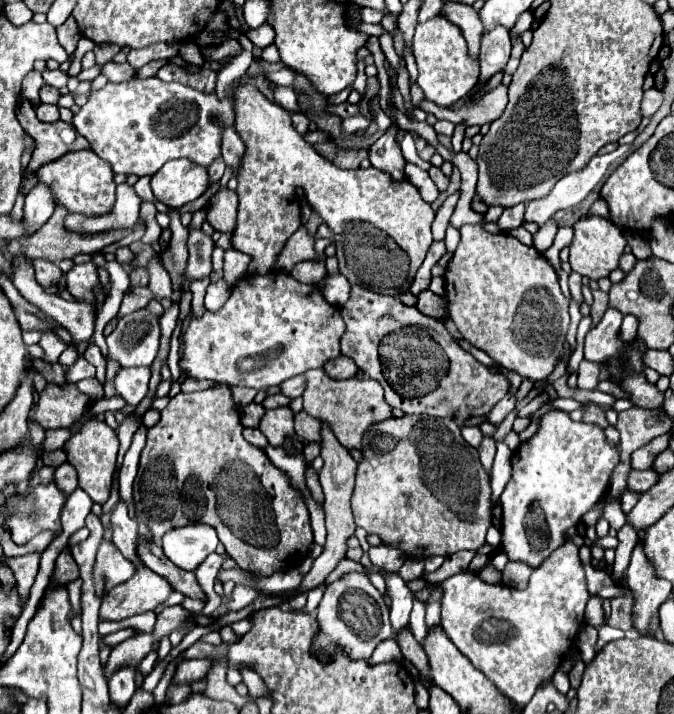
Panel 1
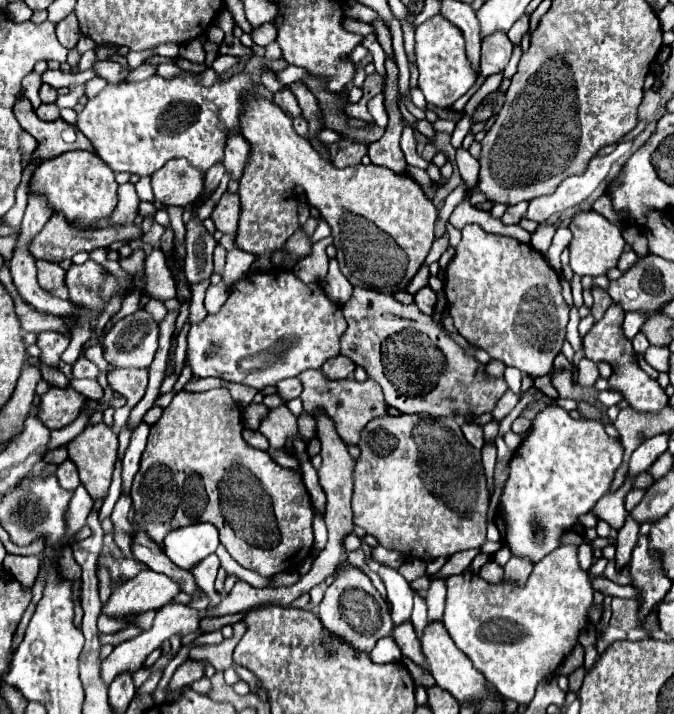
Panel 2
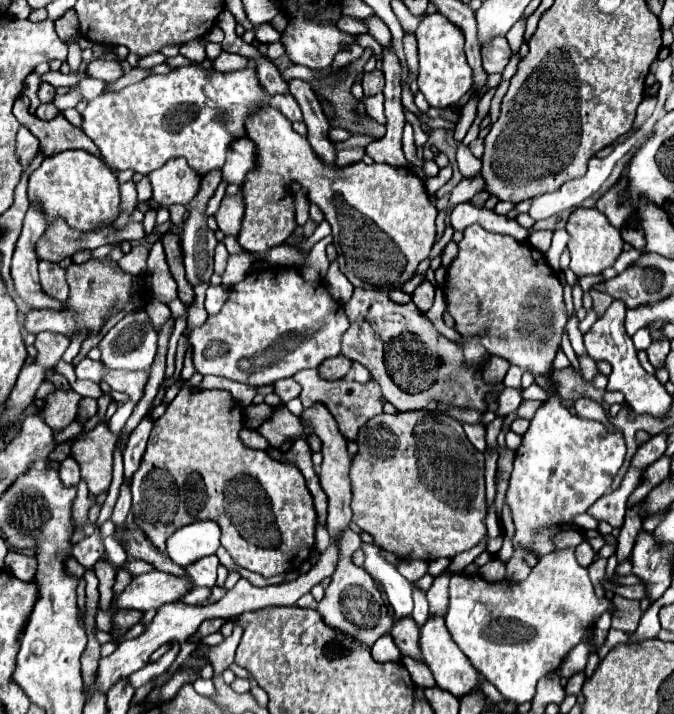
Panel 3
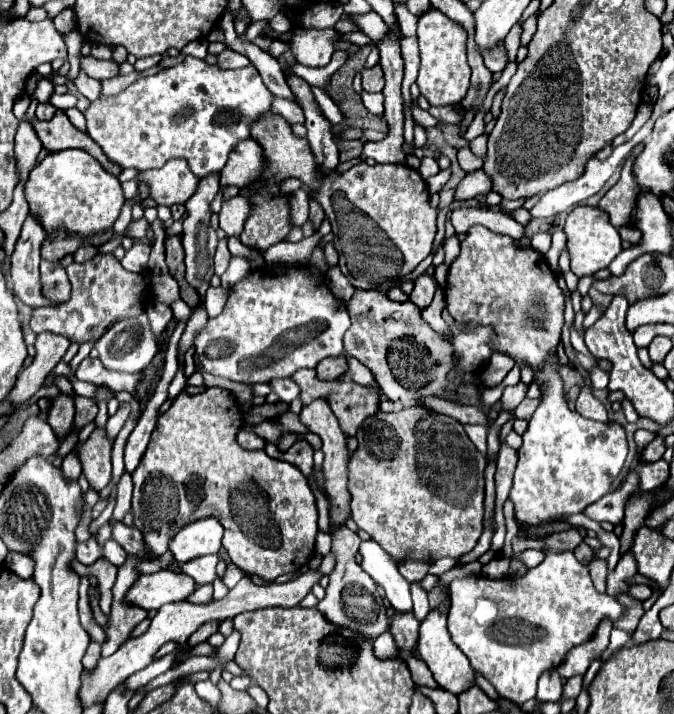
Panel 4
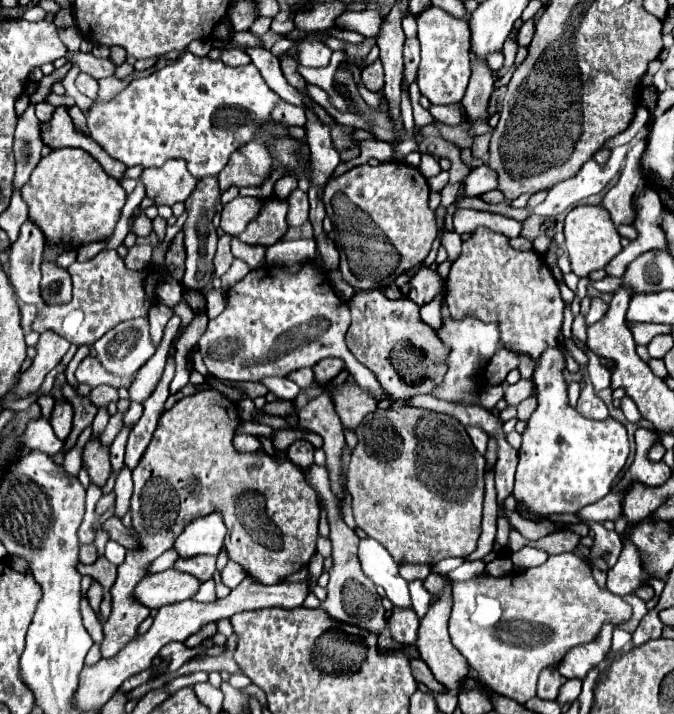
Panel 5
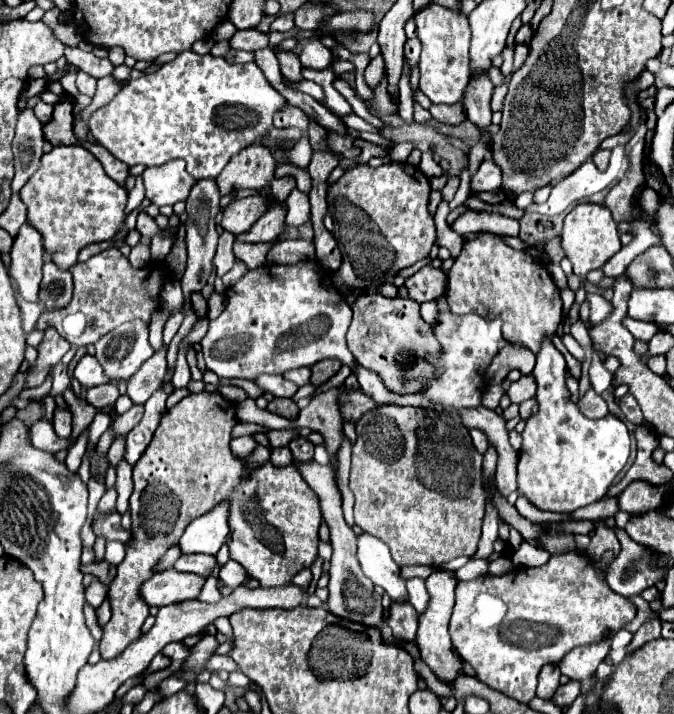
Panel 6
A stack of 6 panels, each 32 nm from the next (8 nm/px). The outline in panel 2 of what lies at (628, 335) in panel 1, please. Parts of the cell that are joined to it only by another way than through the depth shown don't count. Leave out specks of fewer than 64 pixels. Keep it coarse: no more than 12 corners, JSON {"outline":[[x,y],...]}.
{"outline":[[628,312],[622,330],[628,340],[638,334],[644,316]]}

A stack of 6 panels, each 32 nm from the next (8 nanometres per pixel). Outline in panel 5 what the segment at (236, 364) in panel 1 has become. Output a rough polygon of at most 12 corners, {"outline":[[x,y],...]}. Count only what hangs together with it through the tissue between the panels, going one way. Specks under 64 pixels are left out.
{"outline":[[312,262],[250,270],[198,340],[222,380],[348,358]]}

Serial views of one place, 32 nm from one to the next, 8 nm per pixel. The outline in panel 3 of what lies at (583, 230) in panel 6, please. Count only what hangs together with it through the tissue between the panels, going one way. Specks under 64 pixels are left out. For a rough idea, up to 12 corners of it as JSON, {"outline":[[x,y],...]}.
{"outline":[[578,208],[570,270],[602,274],[622,254],[620,230],[596,208]]}

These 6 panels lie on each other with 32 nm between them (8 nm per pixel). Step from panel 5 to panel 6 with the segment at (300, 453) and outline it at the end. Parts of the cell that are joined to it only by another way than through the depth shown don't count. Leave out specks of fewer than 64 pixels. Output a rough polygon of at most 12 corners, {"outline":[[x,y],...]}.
{"outline":[[306,438],[292,440],[292,460],[306,464],[314,456],[314,444]]}

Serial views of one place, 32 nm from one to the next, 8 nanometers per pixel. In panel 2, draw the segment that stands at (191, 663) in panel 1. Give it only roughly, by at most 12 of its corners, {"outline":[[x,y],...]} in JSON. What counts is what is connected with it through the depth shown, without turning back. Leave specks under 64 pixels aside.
{"outline":[[186,660],[174,672],[166,694],[204,676],[204,660]]}

